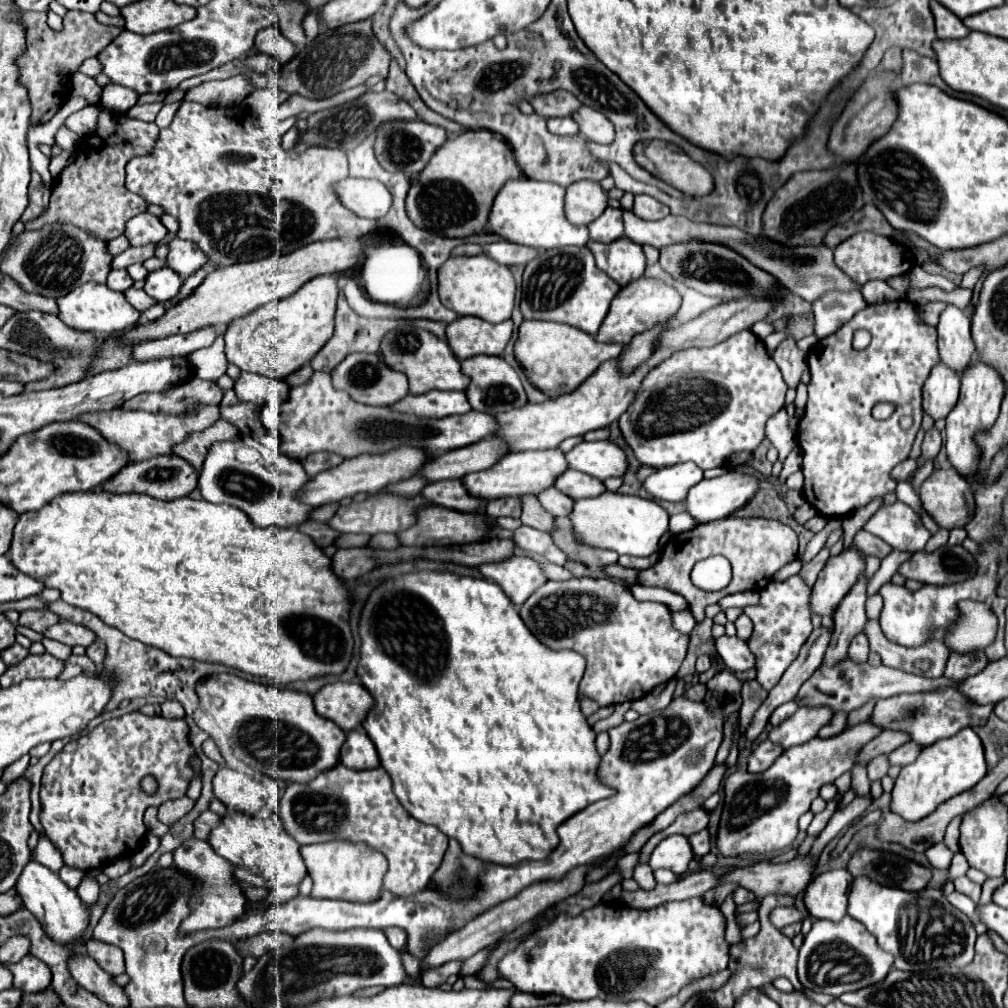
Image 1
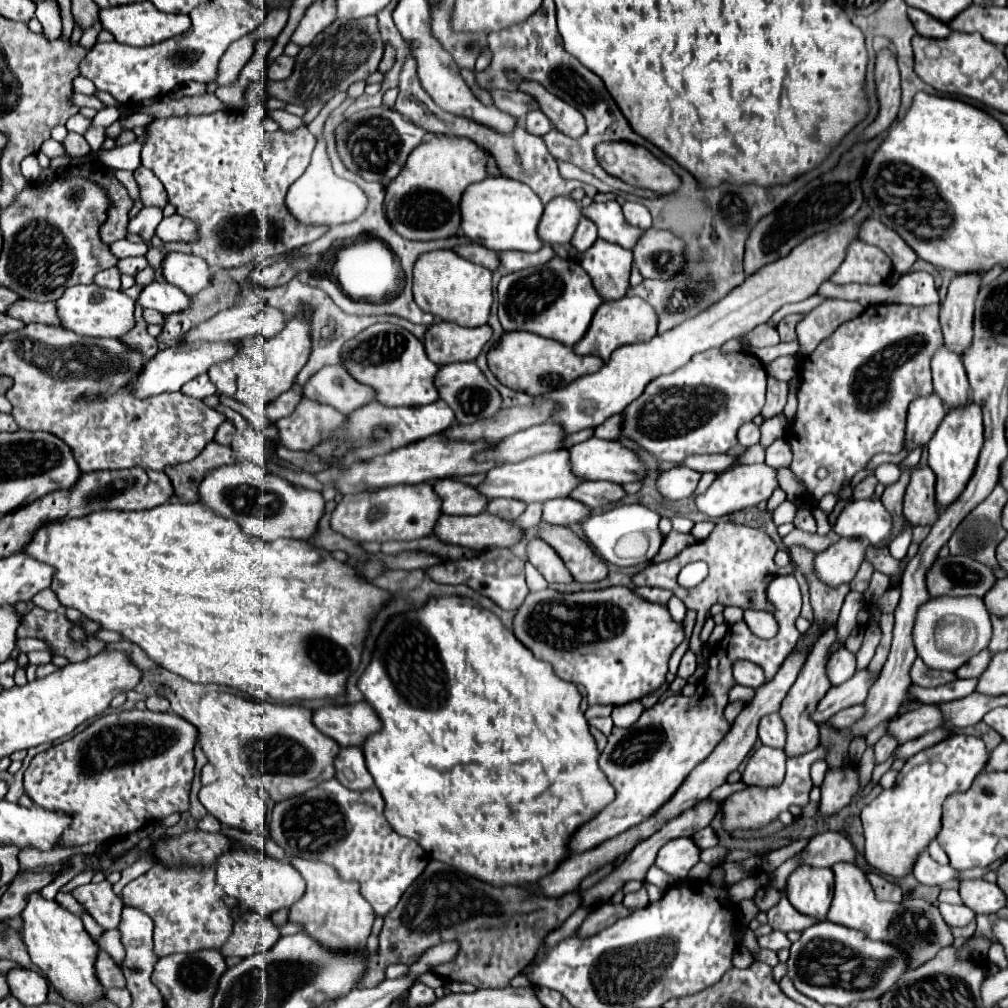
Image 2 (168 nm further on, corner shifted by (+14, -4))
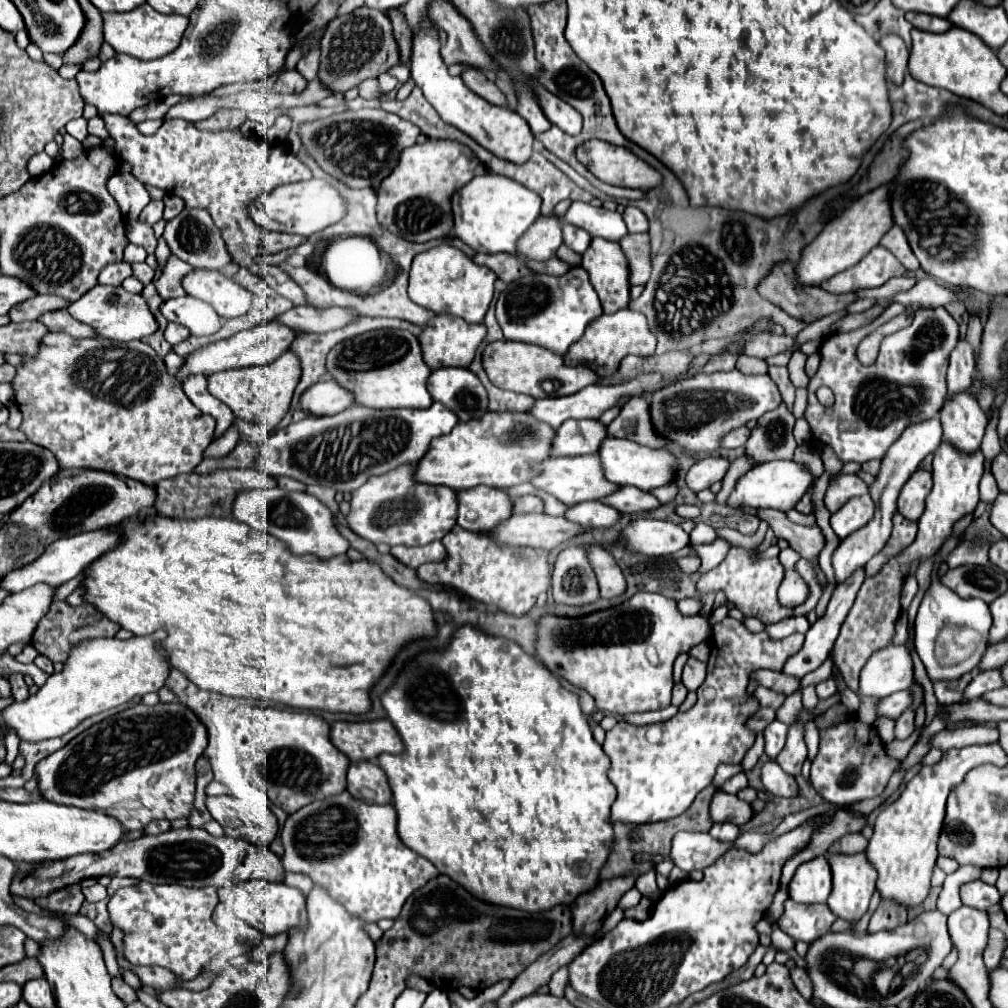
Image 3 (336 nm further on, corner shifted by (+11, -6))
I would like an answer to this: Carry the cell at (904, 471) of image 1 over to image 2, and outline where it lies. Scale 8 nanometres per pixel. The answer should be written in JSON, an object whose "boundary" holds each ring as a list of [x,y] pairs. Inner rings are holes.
{"boundary":[[[866,476],[864,480],[860,480],[854,490],[852,490],[852,498],[860,500],[860,498],[870,498],[874,494],[874,486],[878,484],[876,476]]]}

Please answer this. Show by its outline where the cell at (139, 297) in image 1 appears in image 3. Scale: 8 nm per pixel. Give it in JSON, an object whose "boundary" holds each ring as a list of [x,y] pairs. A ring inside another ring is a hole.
{"boundary":[[[169,322],[167,328],[165,328],[165,340],[167,340],[169,344],[175,344],[175,342],[179,342],[179,340],[185,340],[187,336],[189,336],[189,330],[183,328],[181,324]]]}

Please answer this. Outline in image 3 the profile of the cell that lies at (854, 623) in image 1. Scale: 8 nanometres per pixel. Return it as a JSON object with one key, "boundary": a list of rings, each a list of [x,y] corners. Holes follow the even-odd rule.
{"boundary":[[[801,708],[797,720],[789,726],[787,742],[785,742],[783,750],[775,758],[779,762],[779,766],[783,770],[787,770],[787,774],[791,774],[791,776],[799,776],[801,766],[807,760],[807,744],[805,744],[803,732],[805,732],[805,724],[815,720],[815,712],[813,710],[815,708]]]}

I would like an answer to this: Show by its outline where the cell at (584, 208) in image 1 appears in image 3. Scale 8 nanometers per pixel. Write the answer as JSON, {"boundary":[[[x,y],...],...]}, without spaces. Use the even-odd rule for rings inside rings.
{"boundary":[[[555,214],[541,216],[533,226],[525,232],[525,238],[521,238],[521,254],[519,258],[531,258],[531,260],[547,260],[555,256],[557,248],[563,244],[563,220]]]}

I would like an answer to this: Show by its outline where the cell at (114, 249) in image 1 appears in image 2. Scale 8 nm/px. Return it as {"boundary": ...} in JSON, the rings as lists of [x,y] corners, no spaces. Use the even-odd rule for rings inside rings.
{"boundary":[[[124,238],[124,240],[118,240],[118,242],[110,244],[110,250],[114,252],[116,258],[128,258],[128,256],[144,256],[146,250],[148,250],[148,246],[144,242],[136,244],[136,242]]]}

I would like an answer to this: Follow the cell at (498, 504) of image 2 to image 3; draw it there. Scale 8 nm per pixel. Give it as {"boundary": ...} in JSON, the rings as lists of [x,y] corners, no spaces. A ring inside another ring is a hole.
{"boundary":[[[535,494],[519,496],[513,500],[513,514],[523,514],[523,512],[543,512],[543,502]]]}

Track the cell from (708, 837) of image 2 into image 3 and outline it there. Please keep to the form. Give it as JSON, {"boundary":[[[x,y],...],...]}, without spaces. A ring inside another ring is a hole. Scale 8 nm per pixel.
{"boundary":[[[721,822],[721,824],[713,824],[709,834],[719,840],[719,842],[733,842],[739,836],[739,826],[731,824],[731,822]]]}

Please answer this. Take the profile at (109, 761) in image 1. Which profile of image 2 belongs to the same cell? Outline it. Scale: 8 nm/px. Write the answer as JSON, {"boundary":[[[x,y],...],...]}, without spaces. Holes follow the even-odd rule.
{"boundary":[[[122,710],[106,714],[92,722],[84,732],[60,742],[32,758],[24,772],[24,788],[34,804],[48,810],[68,812],[74,822],[64,836],[64,846],[80,846],[92,840],[114,842],[122,834],[136,832],[154,820],[162,820],[174,812],[182,814],[190,808],[190,784],[194,778],[194,746],[198,728],[182,720],[174,712]]]}

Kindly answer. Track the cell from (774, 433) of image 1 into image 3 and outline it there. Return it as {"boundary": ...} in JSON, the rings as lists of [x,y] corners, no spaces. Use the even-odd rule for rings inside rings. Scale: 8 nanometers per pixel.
{"boundary":[[[741,426],[737,430],[731,430],[725,438],[723,438],[723,448],[739,448],[739,446],[745,446],[745,442],[749,440],[749,434],[751,430],[747,426]]]}

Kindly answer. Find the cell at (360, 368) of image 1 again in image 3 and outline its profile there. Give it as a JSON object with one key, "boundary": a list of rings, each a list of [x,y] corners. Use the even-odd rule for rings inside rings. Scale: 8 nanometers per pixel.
{"boundary":[[[333,378],[321,380],[301,394],[301,410],[315,416],[333,416],[355,404],[355,396]]]}

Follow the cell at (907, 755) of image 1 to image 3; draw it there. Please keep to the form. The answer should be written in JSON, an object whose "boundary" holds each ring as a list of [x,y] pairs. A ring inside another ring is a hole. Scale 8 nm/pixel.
{"boundary":[[[963,726],[953,730],[945,728],[929,740],[929,744],[939,750],[965,748],[973,744],[991,744],[991,742],[997,742],[997,728],[987,728],[987,726]]]}

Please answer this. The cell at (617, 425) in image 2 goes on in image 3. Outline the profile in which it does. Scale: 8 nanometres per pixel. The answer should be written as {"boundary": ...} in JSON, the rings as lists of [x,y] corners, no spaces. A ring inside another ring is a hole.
{"boundary":[[[631,398],[631,402],[627,402],[621,408],[619,416],[607,426],[607,432],[613,438],[629,438],[637,444],[645,444],[651,448],[663,448],[669,444],[653,432],[649,402],[645,398]]]}

